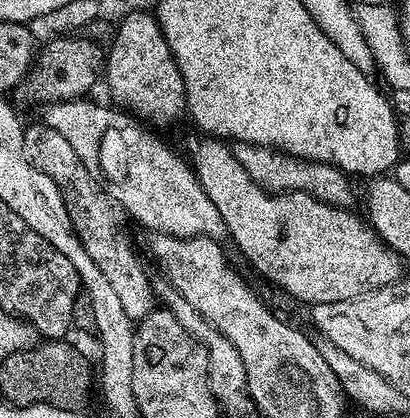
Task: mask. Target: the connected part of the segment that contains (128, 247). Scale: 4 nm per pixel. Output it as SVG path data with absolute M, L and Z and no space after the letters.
M35 123L27 124L22 134L26 154L37 169L53 179L58 190L62 192L78 238L82 240L84 247L88 247L88 255L96 259L96 267L100 267L100 271L104 271L105 277L112 282L124 311L128 311L131 319L148 316L156 307L154 289L150 286L150 277L146 274L145 267L138 262L138 253L134 250L125 227L122 226L123 214L119 206L110 200L110 195L100 184L99 178L90 173L88 167L84 167L80 155L72 151L72 143L68 143L68 139L60 135L60 131L52 131L52 127Z

